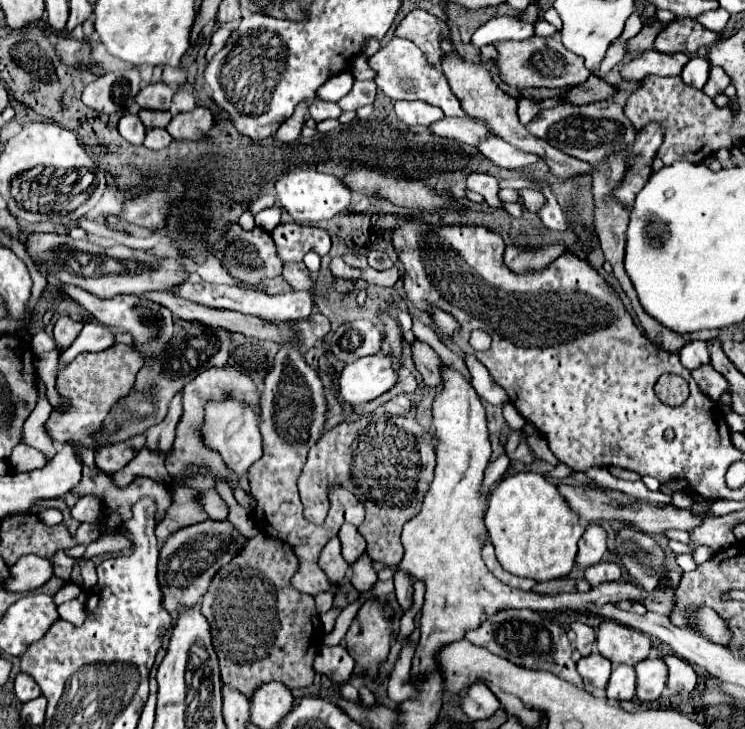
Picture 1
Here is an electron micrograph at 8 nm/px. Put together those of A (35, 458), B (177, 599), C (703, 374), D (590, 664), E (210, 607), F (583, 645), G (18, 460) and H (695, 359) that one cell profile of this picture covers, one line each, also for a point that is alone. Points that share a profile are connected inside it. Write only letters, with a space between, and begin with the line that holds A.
A G
B
C
D
E
F
H

